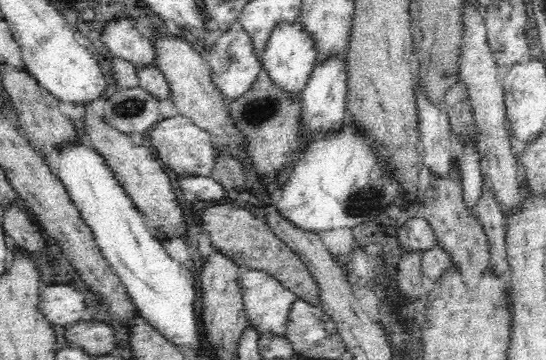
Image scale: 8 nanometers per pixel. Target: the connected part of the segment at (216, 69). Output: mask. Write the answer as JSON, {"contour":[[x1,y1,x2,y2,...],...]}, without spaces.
{"contour":[[245,29,224,31,215,43,215,48,207,51,204,56,211,67,213,80,217,82,217,86,221,88,221,92,227,96,227,99,233,101,236,97,243,95,251,87,251,83,257,79,264,65,262,57,258,55,253,38]]}

